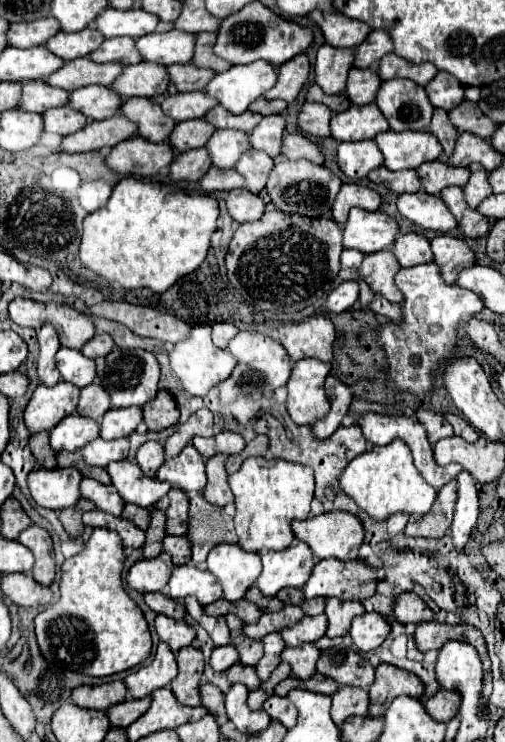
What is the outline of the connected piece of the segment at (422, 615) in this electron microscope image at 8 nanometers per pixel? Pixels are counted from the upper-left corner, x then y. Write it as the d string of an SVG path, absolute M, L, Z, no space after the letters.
M401 592L393 604L393 616L401 624L421 624L433 620L431 608L413 592Z

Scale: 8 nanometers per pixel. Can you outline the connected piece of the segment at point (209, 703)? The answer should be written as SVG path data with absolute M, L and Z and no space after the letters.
M203 684L201 686L201 704L207 706L207 712L213 714L213 718L217 720L219 726L223 726L227 722L223 694L221 694L221 690L217 686L213 686L213 684Z

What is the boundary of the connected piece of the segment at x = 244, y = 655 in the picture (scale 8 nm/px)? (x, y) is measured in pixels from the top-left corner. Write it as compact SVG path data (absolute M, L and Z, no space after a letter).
M235 614L225 616L227 626L231 630L231 646L239 652L239 664L243 666L255 666L257 660L263 656L263 646L259 640L249 640L243 634L243 622Z

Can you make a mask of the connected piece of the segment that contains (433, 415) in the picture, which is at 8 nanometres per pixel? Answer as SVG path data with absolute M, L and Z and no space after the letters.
M417 410L417 420L425 426L427 430L427 438L431 444L435 444L441 438L449 438L453 436L453 428L449 422L445 422L443 414L437 412L429 412L429 410Z

